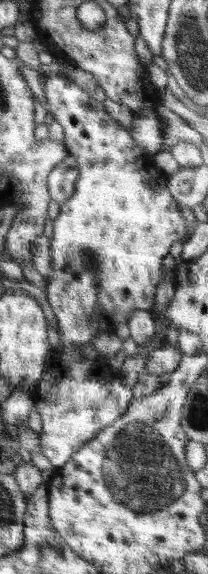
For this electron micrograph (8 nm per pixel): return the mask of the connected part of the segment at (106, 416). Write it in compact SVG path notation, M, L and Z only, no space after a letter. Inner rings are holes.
M47 70L43 75L43 91L47 98L47 110L53 115L61 128L64 129L64 144L67 148L67 152L75 160L78 165L78 179L75 185L75 192L65 203L60 204L60 212L57 215L57 219L53 221L53 239L51 241L51 258L53 261L51 275L45 279L47 282L47 301L51 305L53 313L57 318L57 325L60 334L61 349L55 351L56 358L52 362L52 366L47 369L47 372L43 373L43 377L38 381L37 392L33 395L34 405L37 408L39 415L41 415L42 431L39 434L41 441L41 451L43 455L47 457L49 463L53 468L63 467L71 459L71 456L87 441L91 441L95 437L96 433L99 433L101 429L105 429L107 425L111 425L113 421L117 421L121 415L127 413L129 403L132 401L132 389L126 387L124 383L118 379L101 379L99 373L97 373L97 365L91 359L83 356L79 347L83 343L91 343L91 340L99 334L99 332L105 331L108 327L116 327L119 323L128 322L131 315L135 310L148 310L154 307L155 290L159 286L159 282L163 280L162 262L163 258L170 253L170 248L178 242L183 242L187 235L187 220L183 218L181 214L181 208L176 199L170 194L167 188L168 177L161 169L156 167L153 157L149 154L144 154L141 149L137 148L137 145L132 141L130 132L127 128L123 128L115 119L112 119L107 110L104 109L103 102L99 102L92 98L86 91L83 91L81 87L75 84L67 75L57 72L56 70Z

